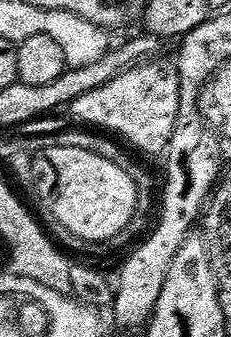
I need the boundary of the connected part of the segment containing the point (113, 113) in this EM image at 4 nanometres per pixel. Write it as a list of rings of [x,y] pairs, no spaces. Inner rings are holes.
[[[148,60],[132,66],[121,76],[109,80],[85,96],[77,96],[69,107],[69,113],[84,127],[96,126],[96,131],[124,138],[131,146],[136,146],[143,154],[162,155],[169,140],[179,125],[179,72],[174,65],[166,66],[163,60]]]

